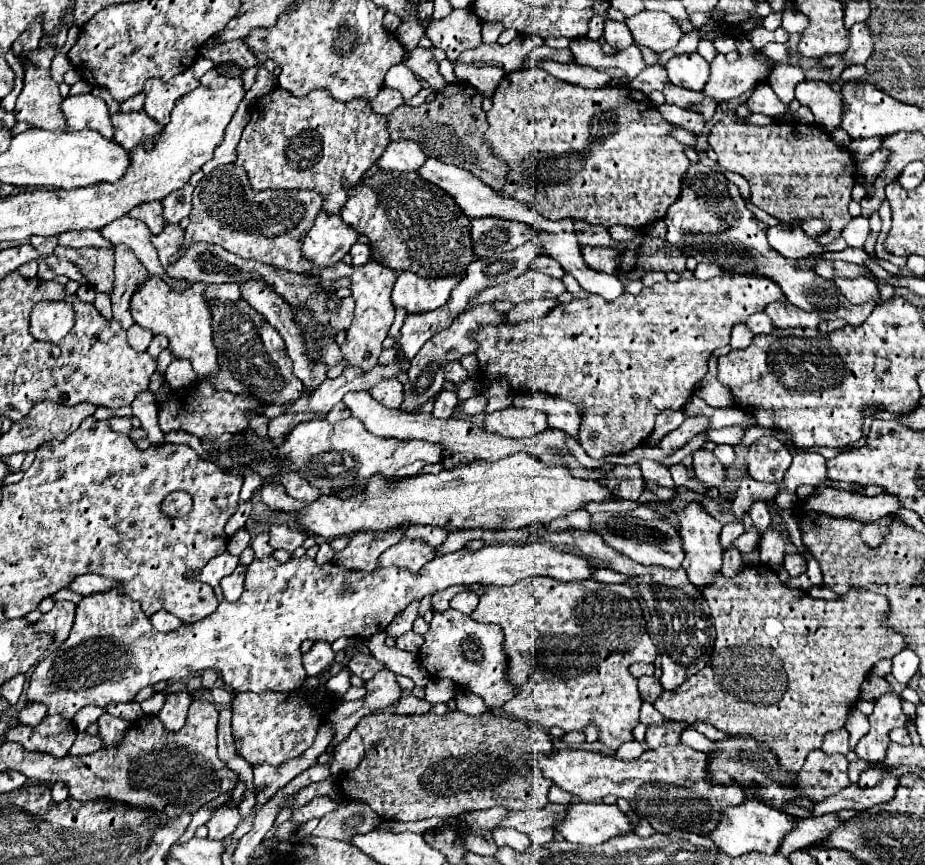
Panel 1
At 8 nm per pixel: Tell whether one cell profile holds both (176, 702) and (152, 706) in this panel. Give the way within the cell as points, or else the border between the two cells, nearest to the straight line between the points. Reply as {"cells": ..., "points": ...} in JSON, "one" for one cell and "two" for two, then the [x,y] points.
{"cells":"two","points":[[157,716],[157,713],[159,713],[159,711],[163,708],[163,705],[165,704],[168,695]]}

